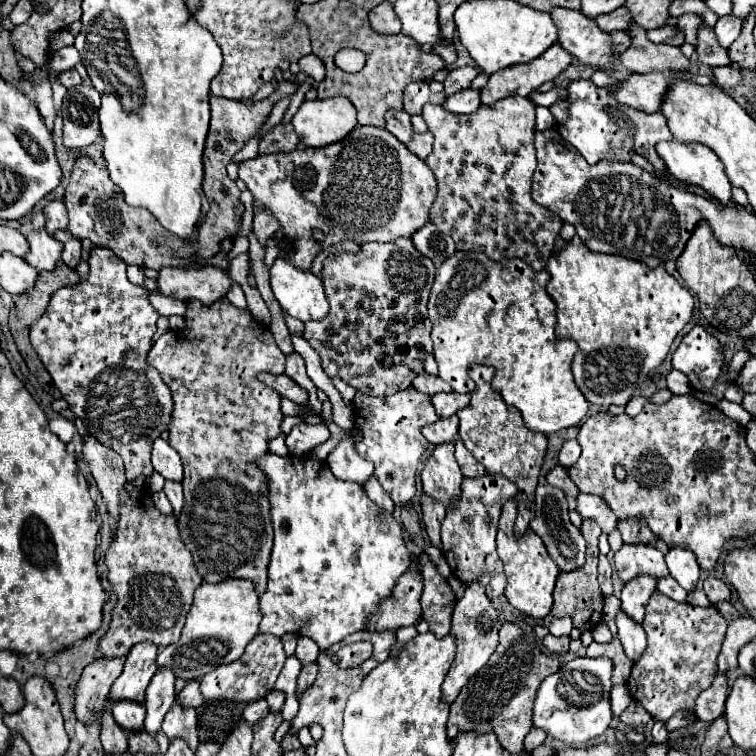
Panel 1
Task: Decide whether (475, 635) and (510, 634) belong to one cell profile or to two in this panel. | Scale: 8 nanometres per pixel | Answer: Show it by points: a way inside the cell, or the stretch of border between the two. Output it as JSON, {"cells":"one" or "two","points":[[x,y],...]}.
{"cells":"two","points":[[449,705],[455,702],[461,689],[466,686],[467,681],[487,664],[491,655],[495,652],[500,639],[498,632],[502,624]]}

